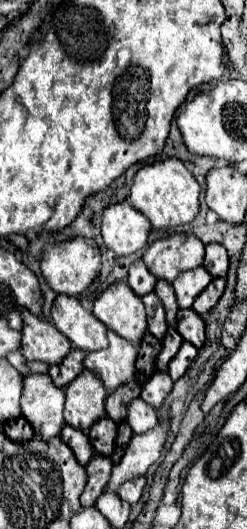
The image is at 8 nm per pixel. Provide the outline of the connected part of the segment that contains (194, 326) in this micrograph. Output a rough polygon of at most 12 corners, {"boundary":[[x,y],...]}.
{"boundary":[[192,308],[178,312],[176,330],[186,342],[204,344],[204,320]]}

